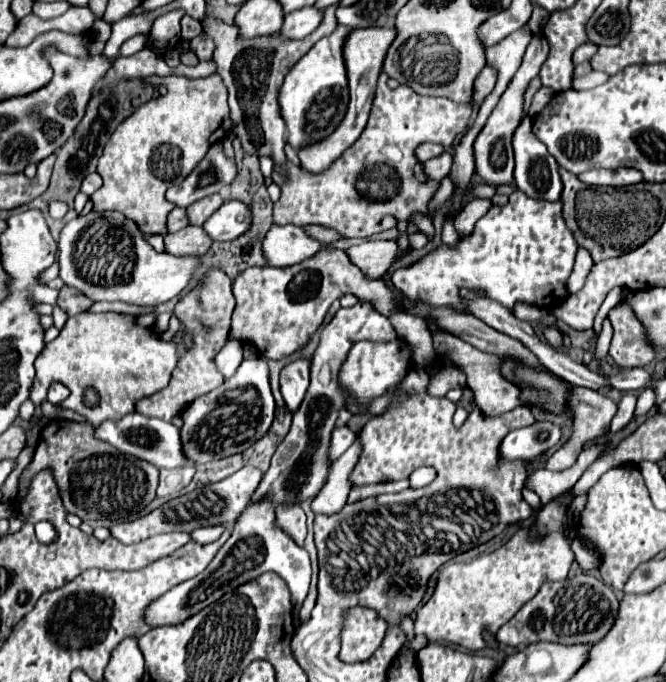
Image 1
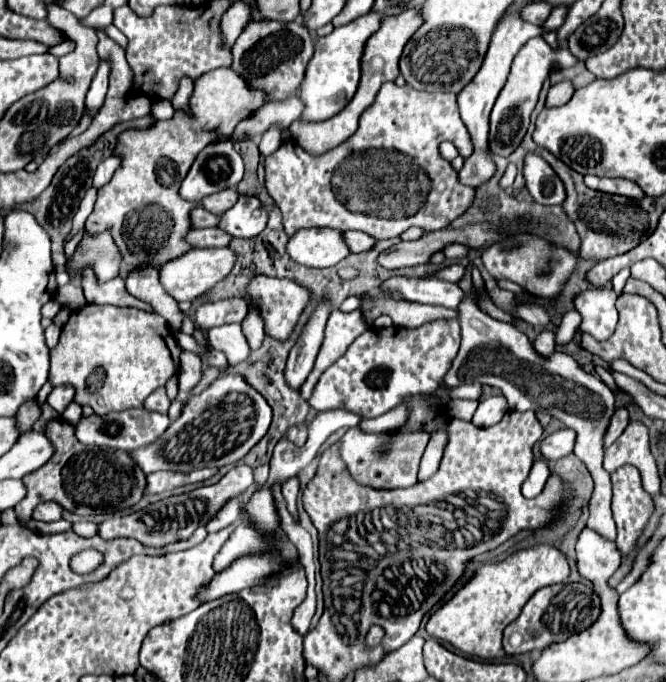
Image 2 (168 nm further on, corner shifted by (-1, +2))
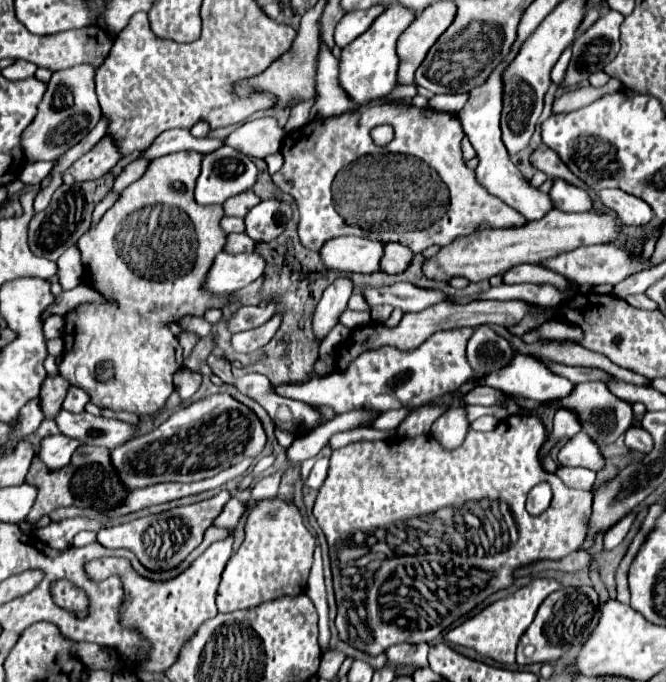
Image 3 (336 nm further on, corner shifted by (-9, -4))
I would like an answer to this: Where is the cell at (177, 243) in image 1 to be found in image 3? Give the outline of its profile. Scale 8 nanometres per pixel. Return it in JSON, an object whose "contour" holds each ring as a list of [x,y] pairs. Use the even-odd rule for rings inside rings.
{"contour":[[[231,233],[227,235],[227,253],[251,253],[255,251],[257,241],[253,241],[247,233]]]}

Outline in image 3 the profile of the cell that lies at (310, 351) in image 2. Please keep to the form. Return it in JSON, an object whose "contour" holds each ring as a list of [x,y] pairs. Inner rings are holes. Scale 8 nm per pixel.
{"contour":[[[339,277],[325,289],[313,317],[313,329],[319,339],[323,339],[335,327],[335,323],[339,323],[339,315],[347,309],[351,293],[353,281],[349,277]]]}

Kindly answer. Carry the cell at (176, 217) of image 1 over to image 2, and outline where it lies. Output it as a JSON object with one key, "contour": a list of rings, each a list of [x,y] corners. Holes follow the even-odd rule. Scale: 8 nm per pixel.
{"contour":[[[201,205],[191,209],[189,219],[191,219],[191,227],[215,227],[219,223],[219,217],[213,213],[207,213]]]}

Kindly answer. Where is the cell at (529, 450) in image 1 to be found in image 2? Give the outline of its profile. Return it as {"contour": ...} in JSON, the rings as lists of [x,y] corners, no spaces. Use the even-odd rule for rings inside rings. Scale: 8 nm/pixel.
{"contour":[[[559,429],[539,441],[539,449],[545,459],[561,459],[573,451],[575,433],[571,429]]]}

